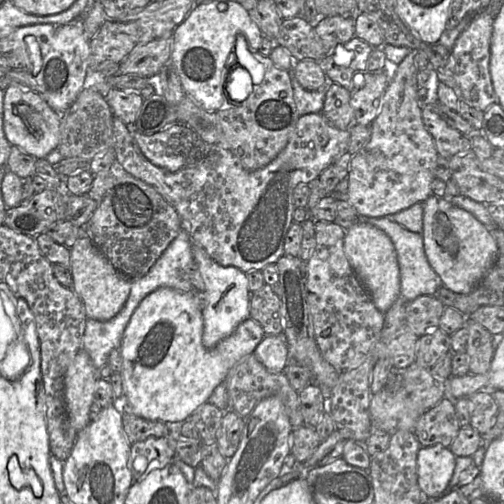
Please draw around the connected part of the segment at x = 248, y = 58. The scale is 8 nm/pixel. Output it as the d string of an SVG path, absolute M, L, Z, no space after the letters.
M242 34L236 38L228 66L231 71L237 66L246 69L251 75L253 89L243 102L225 105L216 111L221 126L219 144L237 157L245 170L255 171L268 165L283 150L300 117L294 101L291 73L276 67L269 56L259 53L259 49L252 49Z

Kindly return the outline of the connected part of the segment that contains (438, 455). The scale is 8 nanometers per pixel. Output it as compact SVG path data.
M420 447L417 454L417 477L424 498L437 498L444 494L455 464L456 456L449 447Z

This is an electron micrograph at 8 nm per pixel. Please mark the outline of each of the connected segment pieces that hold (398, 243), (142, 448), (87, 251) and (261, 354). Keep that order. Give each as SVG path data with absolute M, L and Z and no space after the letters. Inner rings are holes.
M360 217L360 222L366 222L378 227L391 239L397 253L399 265L400 296L405 301L412 301L419 296L435 296L442 286L442 282L428 262L422 233L411 232L387 217Z
M174 435L149 437L131 444L129 468L134 482L142 480L153 470L166 467L174 456Z
M81 235L70 248L70 266L72 290L82 301L87 318L107 321L119 313L129 296L131 282L135 280L119 273L87 235Z
M282 334L265 335L253 354L272 373L283 372L287 363L292 360L288 345Z

